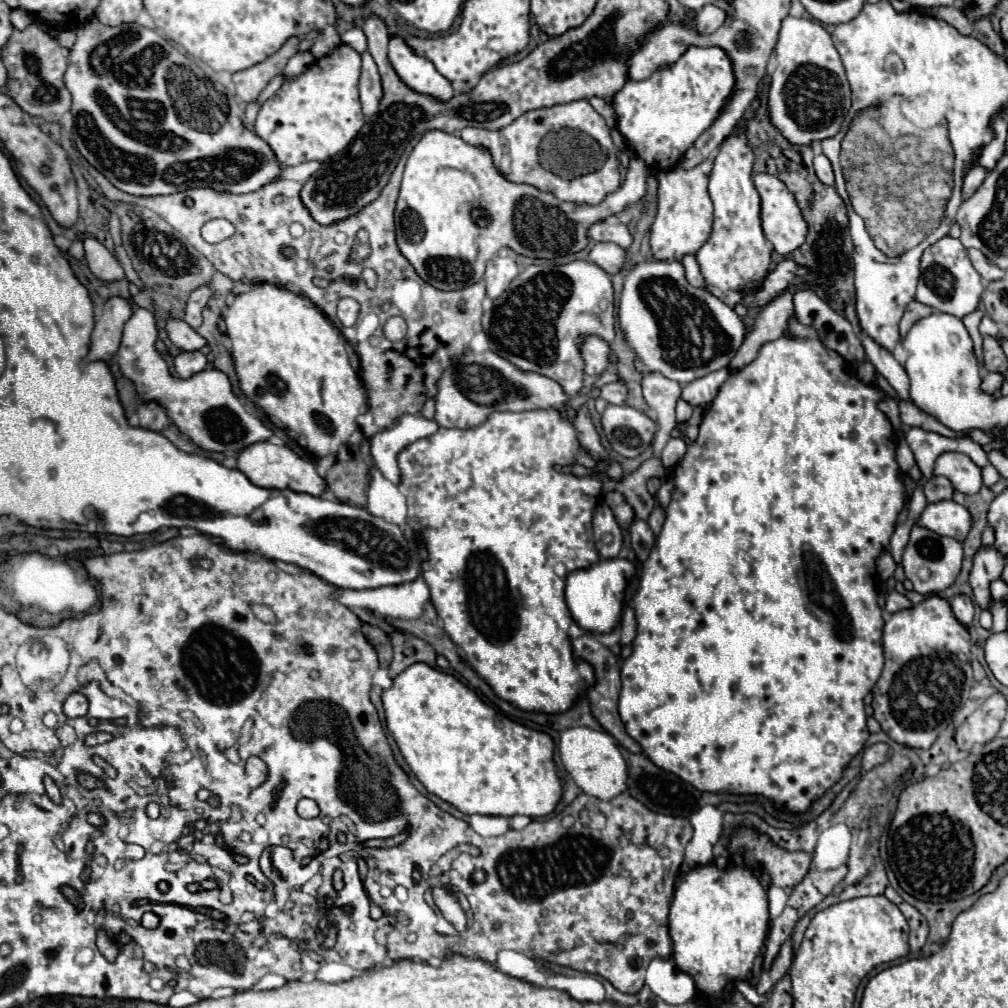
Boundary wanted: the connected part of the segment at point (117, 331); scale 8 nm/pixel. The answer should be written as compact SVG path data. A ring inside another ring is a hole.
M110 298L94 324L94 332L92 332L92 346L90 346L90 354L88 360L96 362L110 362L114 358L114 354L120 348L120 340L122 340L122 328L128 322L128 318L132 316L132 306L128 300L124 298Z

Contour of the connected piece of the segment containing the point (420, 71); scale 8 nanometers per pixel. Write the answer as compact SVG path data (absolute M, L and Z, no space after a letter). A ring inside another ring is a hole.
M394 36L390 40L390 64L394 66L396 74L404 80L404 84L408 84L412 90L436 96L438 100L452 98L454 90L448 84L448 80L444 80L444 76L438 74L430 60L416 56L400 36Z

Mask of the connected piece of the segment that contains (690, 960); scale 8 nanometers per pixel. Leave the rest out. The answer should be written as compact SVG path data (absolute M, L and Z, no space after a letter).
M730 862L728 868L724 870L720 870L716 864L694 866L678 880L672 902L670 902L668 932L674 942L672 958L676 960L676 966L682 972L688 972L696 980L698 992L716 1004L716 1000L726 996L724 992L726 984L748 978L754 958L764 946L764 940L768 934L768 920L770 920L768 894L764 884L760 882L760 876L754 872L754 868L746 864L734 864L734 862Z

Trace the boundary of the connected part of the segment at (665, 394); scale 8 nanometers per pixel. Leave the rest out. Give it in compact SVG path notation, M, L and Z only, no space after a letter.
M648 372L642 380L642 390L644 390L644 400L648 406L656 412L656 440L654 440L654 456L660 456L660 450L664 444L670 440L670 432L676 426L676 402L680 400L682 388L678 382L668 380L660 372Z

